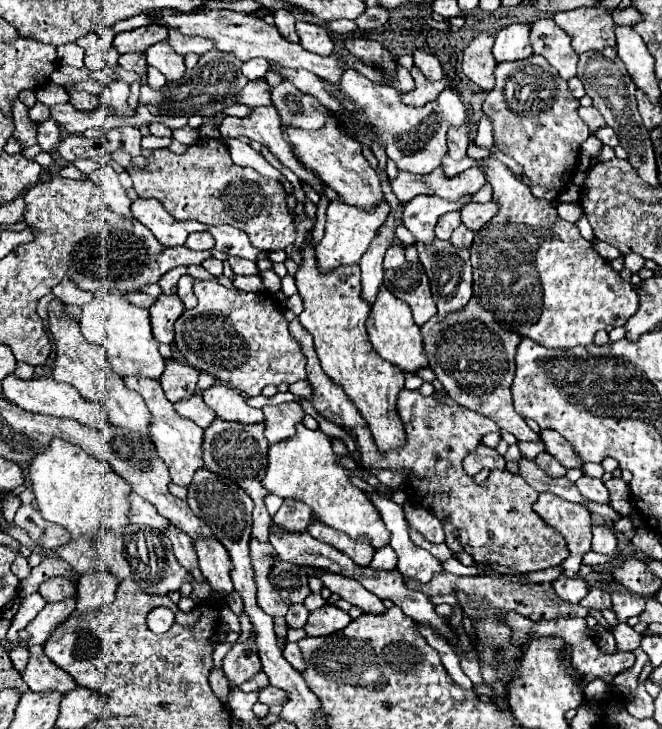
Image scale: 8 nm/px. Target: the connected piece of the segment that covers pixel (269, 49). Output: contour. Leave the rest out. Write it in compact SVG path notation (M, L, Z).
M160 10L154 14L154 20L160 24L168 24L170 28L180 28L182 34L188 36L204 36L212 38L216 42L216 48L222 52L232 52L240 60L250 60L250 58L266 58L272 62L278 62L288 68L306 68L314 72L316 76L322 76L330 82L340 80L340 66L338 60L340 54L330 54L330 56L318 56L308 50L304 50L300 44L292 44L280 36L276 26L268 26L262 18L246 12L234 12L234 10L210 10L210 12L172 12L172 10Z

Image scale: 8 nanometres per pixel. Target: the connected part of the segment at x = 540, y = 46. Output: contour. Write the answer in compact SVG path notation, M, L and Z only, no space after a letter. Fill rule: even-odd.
M536 18L530 24L530 44L534 54L544 56L550 66L558 70L558 76L570 80L576 76L576 62L578 54L570 46L570 38L562 32L554 20L550 18Z

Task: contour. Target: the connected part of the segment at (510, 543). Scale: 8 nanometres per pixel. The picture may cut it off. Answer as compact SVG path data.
M298 320L290 322L290 334L298 338L302 352L308 358L306 374L312 386L312 394L304 400L308 400L320 416L334 422L336 426L340 428L348 426L350 434L356 440L356 448L360 452L360 464L364 468L402 470L406 474L408 500L412 502L418 500L418 504L430 510L438 520L444 520L448 516L460 532L460 542L464 550L478 564L500 564L520 572L530 572L530 570L546 570L548 566L556 566L564 558L568 558L570 552L566 548L566 540L562 538L562 534L558 534L532 510L538 492L530 484L526 484L526 480L520 474L490 472L488 480L482 486L478 486L474 484L472 476L468 476L462 470L462 458L476 449L484 434L500 430L496 422L478 412L466 410L464 406L458 406L448 396L442 398L422 396L418 390L404 388L398 394L398 414L404 422L406 444L382 456L356 406L324 374L312 344L312 336L304 332L306 330L300 326Z

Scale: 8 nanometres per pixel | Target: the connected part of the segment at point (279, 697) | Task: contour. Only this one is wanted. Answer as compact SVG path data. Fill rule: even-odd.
M266 686L260 690L260 702L268 704L268 706L274 706L274 704L280 704L284 706L284 700L288 700L286 696L288 692L284 692L282 688L272 688L272 686Z

